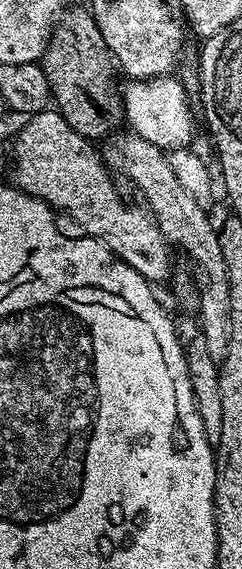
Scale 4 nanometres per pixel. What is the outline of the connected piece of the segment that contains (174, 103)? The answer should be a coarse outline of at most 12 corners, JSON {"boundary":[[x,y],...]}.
{"boundary":[[175,76],[134,79],[121,105],[133,134],[165,151],[194,135]]}

